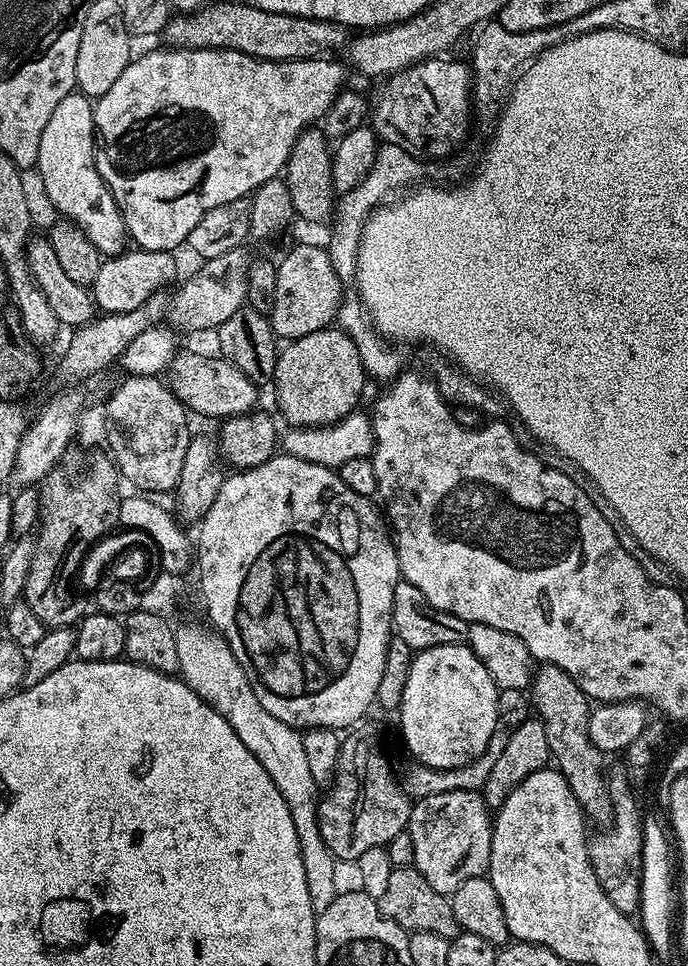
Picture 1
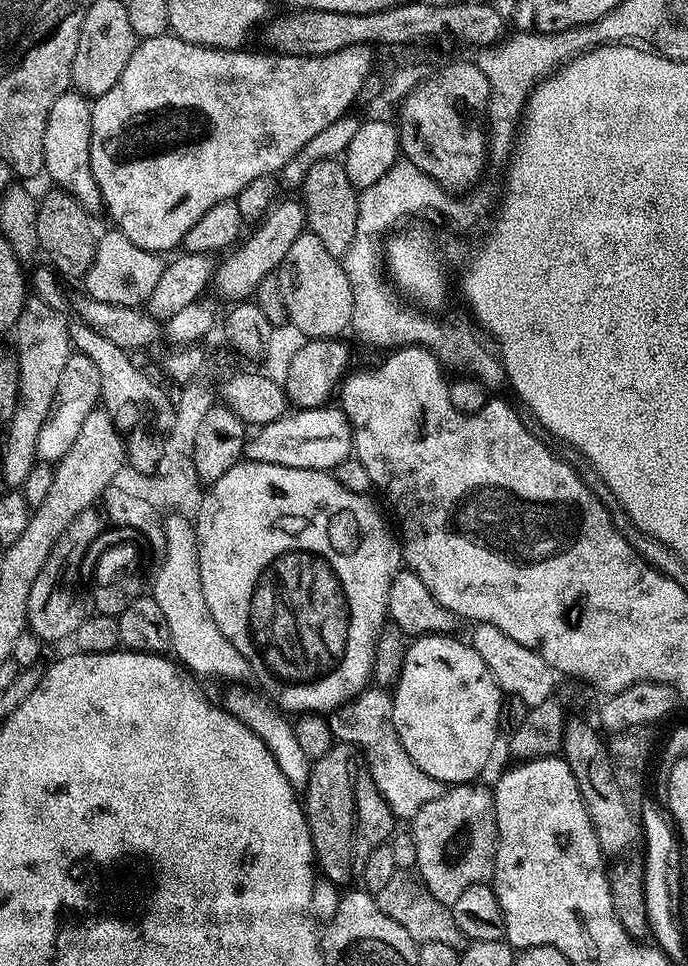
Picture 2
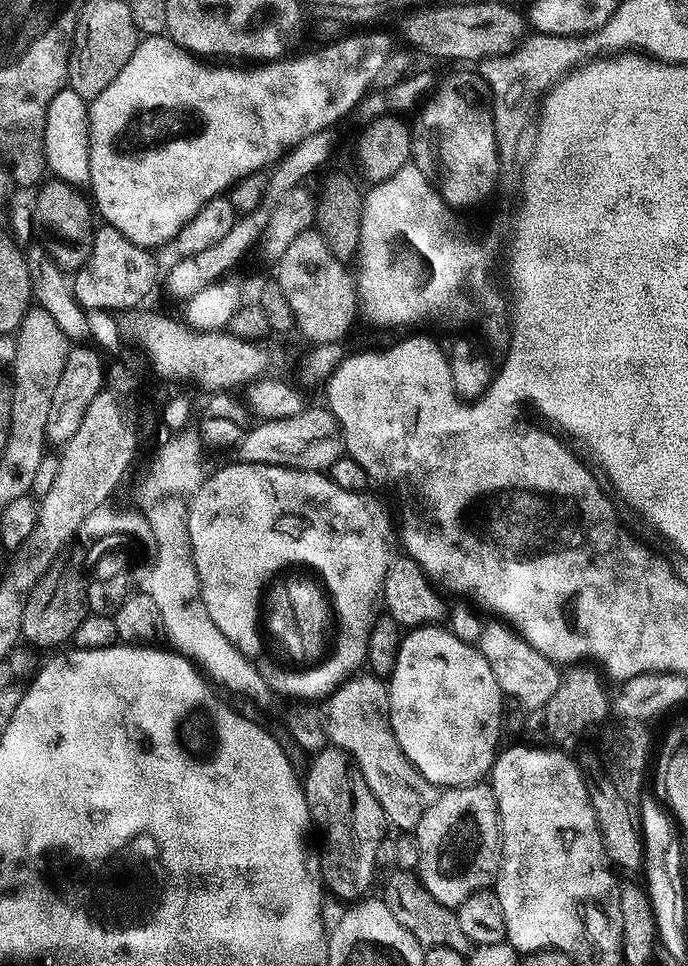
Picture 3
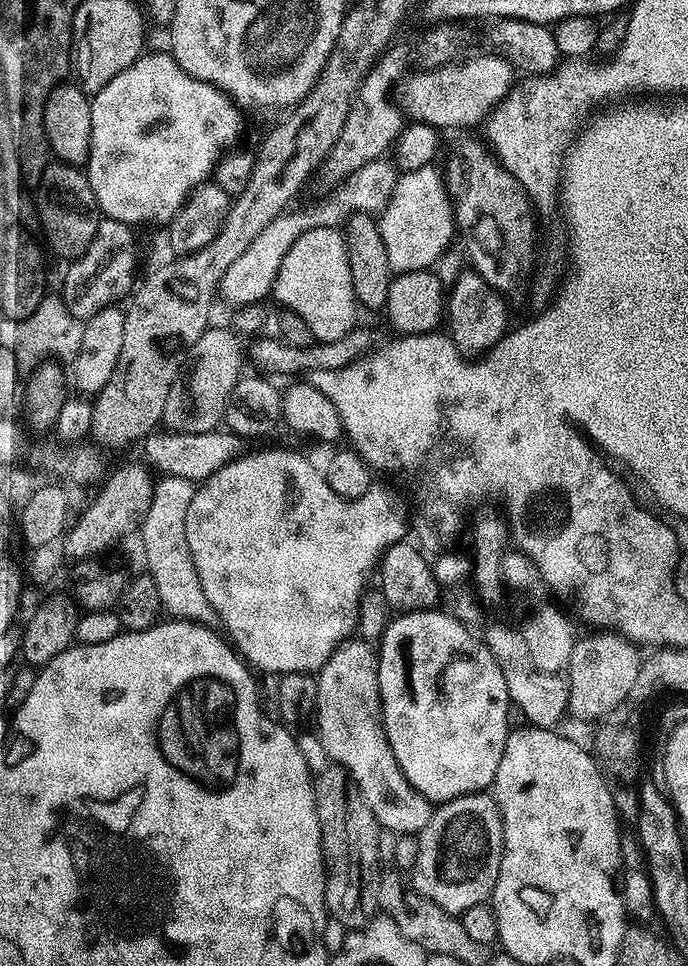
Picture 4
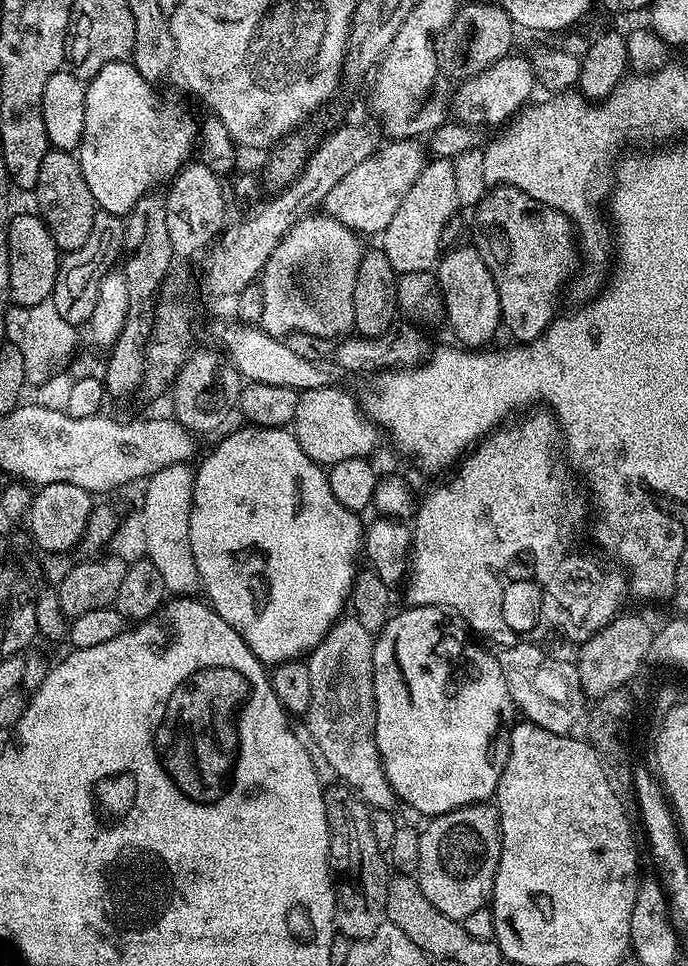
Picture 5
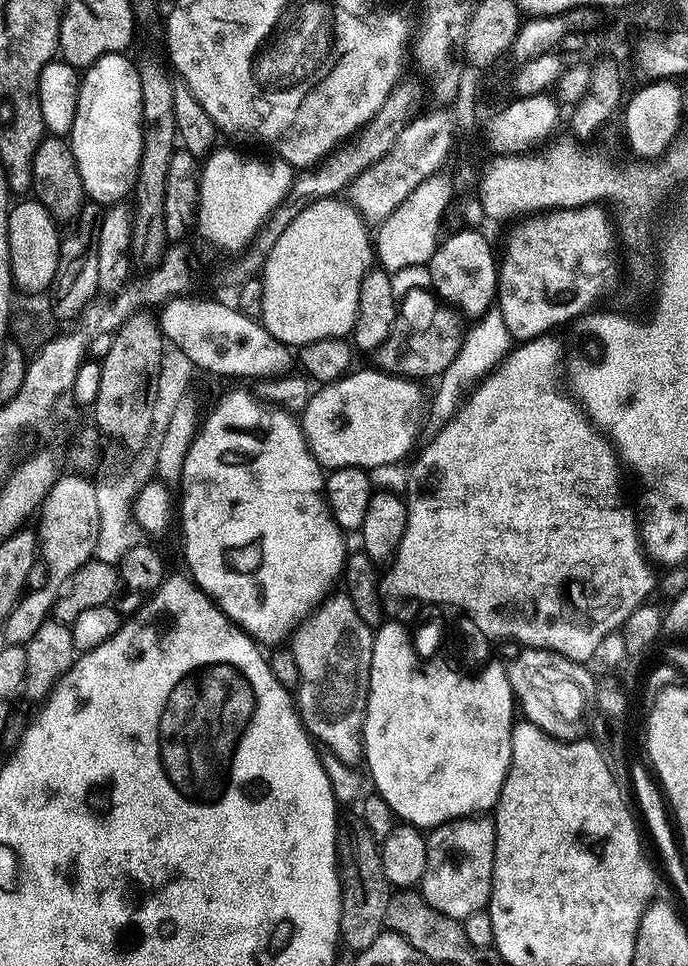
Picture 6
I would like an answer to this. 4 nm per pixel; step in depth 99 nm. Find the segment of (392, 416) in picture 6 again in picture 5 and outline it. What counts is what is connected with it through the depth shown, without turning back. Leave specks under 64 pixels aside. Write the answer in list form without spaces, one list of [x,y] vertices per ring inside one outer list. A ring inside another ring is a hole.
[[[325,386],[306,389],[300,392],[298,410],[294,410],[294,418],[290,431],[306,450],[306,454],[321,466],[331,466],[342,462],[342,458],[368,458],[376,448],[376,432],[378,428],[369,420],[359,399],[356,400],[344,388]]]

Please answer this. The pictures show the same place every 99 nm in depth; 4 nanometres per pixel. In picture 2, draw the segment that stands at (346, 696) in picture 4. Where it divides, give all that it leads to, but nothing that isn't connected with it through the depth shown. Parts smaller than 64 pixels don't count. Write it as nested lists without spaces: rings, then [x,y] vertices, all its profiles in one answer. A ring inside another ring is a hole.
[[[369,686],[359,696],[335,709],[328,716],[328,725],[339,743],[359,749],[373,782],[391,805],[393,817],[400,819],[401,816],[404,822],[408,822],[422,806],[426,806],[426,802],[434,802],[434,798],[442,795],[446,786],[442,781],[430,778],[430,774],[423,772],[414,758],[406,754],[406,746],[402,746],[398,734],[390,727],[391,711],[392,696],[385,689]]]

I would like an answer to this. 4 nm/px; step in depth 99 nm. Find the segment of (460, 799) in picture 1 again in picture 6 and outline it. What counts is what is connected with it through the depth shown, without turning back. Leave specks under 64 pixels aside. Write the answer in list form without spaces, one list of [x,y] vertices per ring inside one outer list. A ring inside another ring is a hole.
[[[484,814],[465,816],[462,820],[452,820],[431,829],[426,839],[426,870],[418,885],[424,901],[434,906],[434,910],[461,922],[470,914],[485,911],[492,893],[495,819]]]

